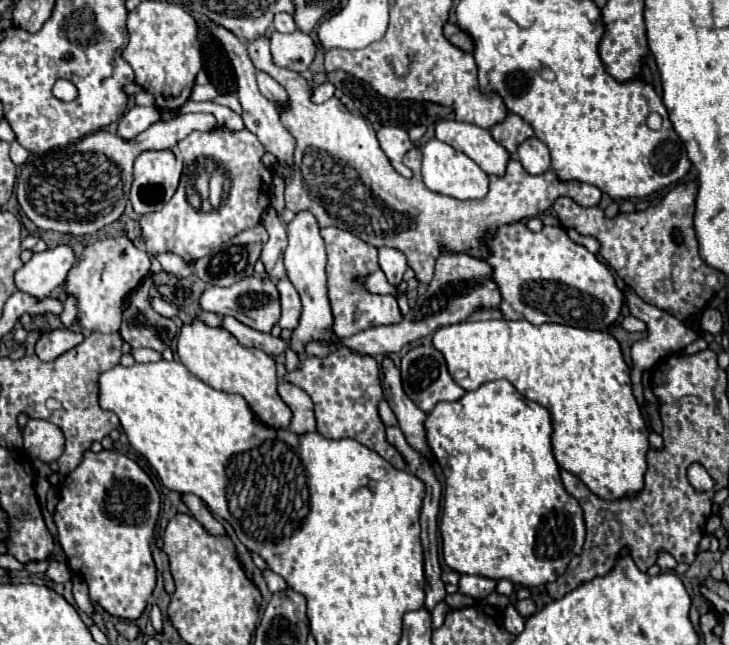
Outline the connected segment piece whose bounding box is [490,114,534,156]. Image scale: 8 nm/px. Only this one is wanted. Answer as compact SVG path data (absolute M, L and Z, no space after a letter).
M510 114L502 124L496 124L490 132L492 132L492 138L498 144L502 144L512 156L516 156L518 146L524 140L528 140L528 138L534 136L532 128L520 116L516 116L516 114Z

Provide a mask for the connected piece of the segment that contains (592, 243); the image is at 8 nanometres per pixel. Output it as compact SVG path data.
M562 226L564 228L564 232L574 240L574 242L578 242L578 244L584 244L592 254L598 254L600 252L600 242L596 240L596 238L590 238L590 236L582 236L582 234L578 234L578 230L570 230L568 226Z

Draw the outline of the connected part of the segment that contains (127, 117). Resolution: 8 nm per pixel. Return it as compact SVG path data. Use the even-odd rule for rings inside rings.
M132 106L128 114L124 114L118 122L118 136L122 136L124 140L130 140L158 120L160 120L160 114L154 106Z

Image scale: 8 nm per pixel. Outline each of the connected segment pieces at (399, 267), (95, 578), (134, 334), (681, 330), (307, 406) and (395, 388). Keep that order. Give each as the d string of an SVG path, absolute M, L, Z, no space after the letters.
M380 248L378 256L380 256L380 268L386 274L388 282L392 286L398 286L402 282L402 276L404 276L406 268L408 268L406 256L396 248Z
M86 450L80 466L72 470L64 480L60 502L54 514L58 540L64 546L70 568L86 580L90 588L90 600L98 602L112 616L136 620L146 608L146 600L156 586L156 566L152 560L150 540L154 536L158 512L160 494L156 486L152 484L150 476L124 454L112 450L102 450L96 454L92 450Z
M140 286L132 294L132 304L126 310L126 316L120 326L120 336L136 348L152 348L162 352L170 346L172 338L178 334L176 324L170 318L162 318L150 308L148 288Z
M632 290L628 292L628 308L630 308L630 314L644 320L646 326L648 326L648 336L640 342L636 342L631 348L631 359L633 362L631 371L632 389L636 398L636 402L644 408L646 406L646 400L644 400L643 385L641 376L644 370L650 370L652 366L656 366L662 358L666 358L668 354L676 352L676 350L682 350L686 348L690 342L694 342L698 338L698 334L694 330L690 330L688 326L684 326L678 318L674 318L672 314L664 312L664 310L658 310L656 306L650 306L646 302L640 300L640 296L636 296Z
M280 382L278 384L278 394L286 402L286 406L292 410L292 420L290 420L290 430L294 434L306 434L316 430L316 420L314 420L314 410L312 410L312 400L310 396L290 384L290 382Z
M384 356L380 366L382 366L384 398L388 400L390 408L394 410L394 414L398 418L398 426L402 428L402 432L406 436L406 442L420 454L428 456L430 448L426 444L426 430L424 430L426 414L404 394L402 382L400 382L400 370L394 366L394 362L388 356Z

